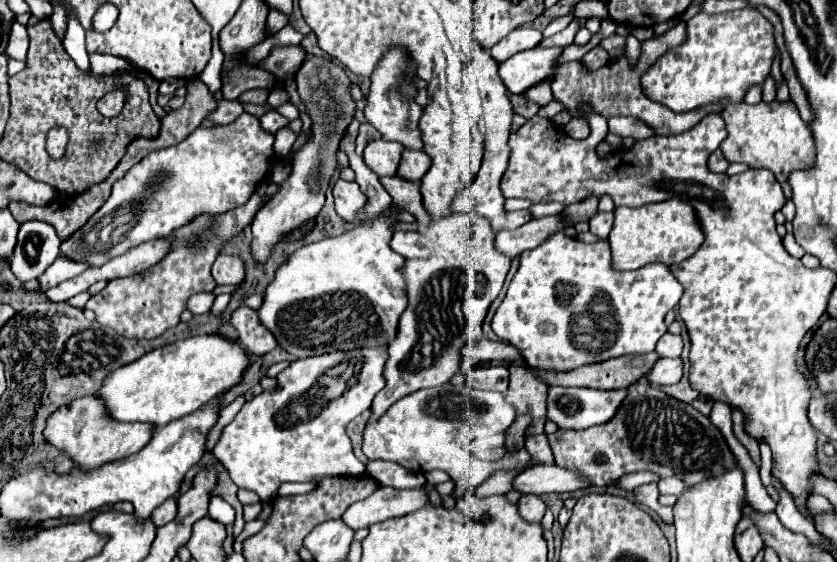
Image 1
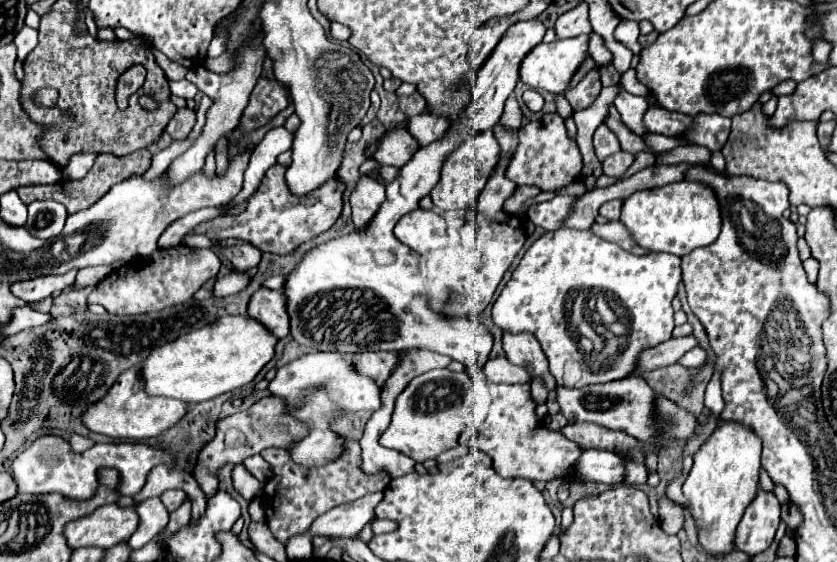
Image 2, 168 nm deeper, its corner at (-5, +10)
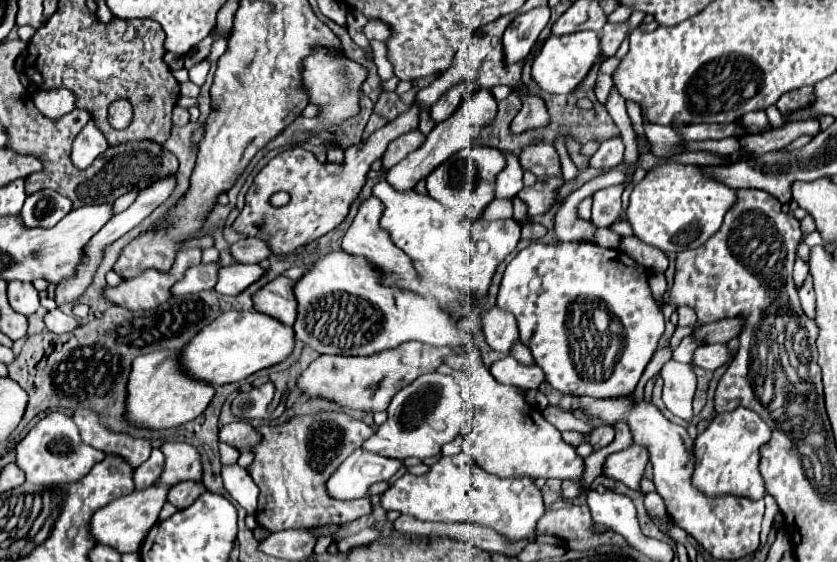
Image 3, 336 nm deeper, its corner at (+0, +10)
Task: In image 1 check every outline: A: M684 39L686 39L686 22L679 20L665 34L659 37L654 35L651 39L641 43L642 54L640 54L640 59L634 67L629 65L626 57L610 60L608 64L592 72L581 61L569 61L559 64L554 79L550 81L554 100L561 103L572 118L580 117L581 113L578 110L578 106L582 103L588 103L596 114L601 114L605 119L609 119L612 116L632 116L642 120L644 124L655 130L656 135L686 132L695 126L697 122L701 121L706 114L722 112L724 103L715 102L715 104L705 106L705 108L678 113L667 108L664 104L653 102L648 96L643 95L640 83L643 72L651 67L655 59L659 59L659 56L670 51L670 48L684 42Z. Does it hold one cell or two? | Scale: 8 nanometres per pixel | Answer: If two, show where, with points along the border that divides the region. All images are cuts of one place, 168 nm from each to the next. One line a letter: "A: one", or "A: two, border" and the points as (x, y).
A: one

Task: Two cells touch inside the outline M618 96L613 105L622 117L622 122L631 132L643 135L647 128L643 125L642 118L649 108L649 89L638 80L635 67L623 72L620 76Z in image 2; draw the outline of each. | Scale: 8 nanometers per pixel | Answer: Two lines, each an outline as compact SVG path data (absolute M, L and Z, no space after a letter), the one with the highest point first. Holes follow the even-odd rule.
M630 67L626 72L623 72L619 82L619 87L624 88L629 94L649 99L649 89L645 88L644 84L638 80L635 67Z
M620 87L613 105L616 106L616 110L622 117L621 121L631 132L639 135L645 134L647 128L643 125L642 118L646 109L649 108L649 99L629 94L624 88Z

